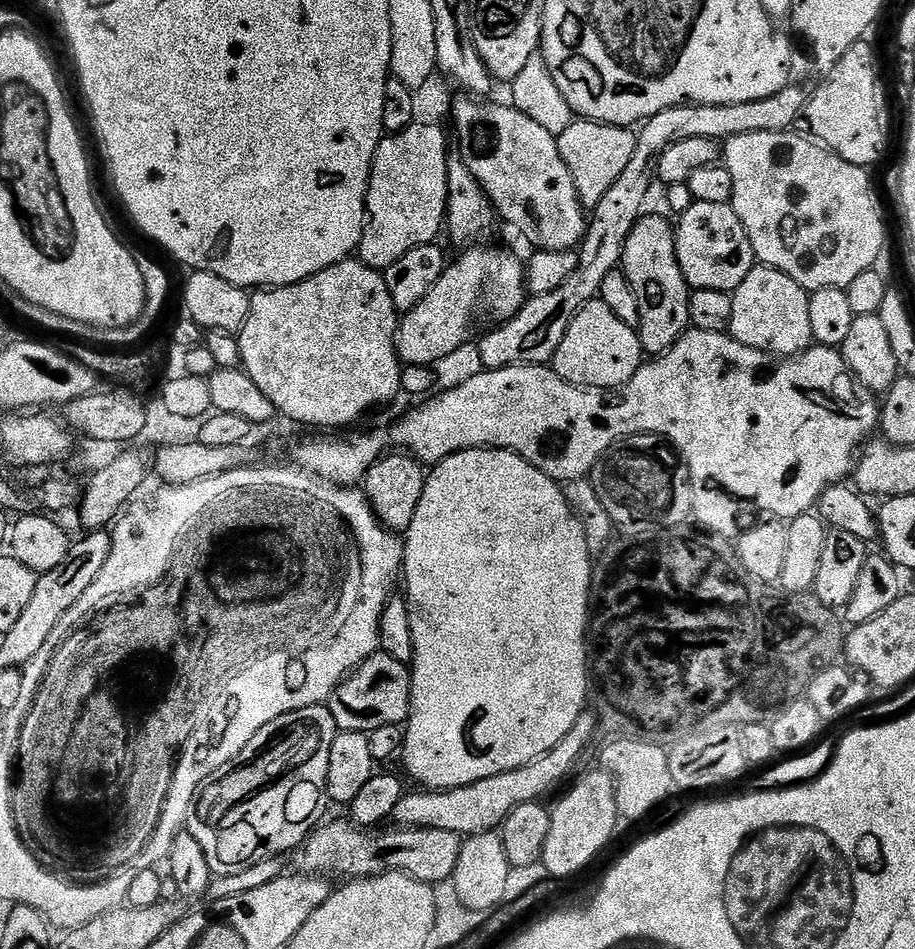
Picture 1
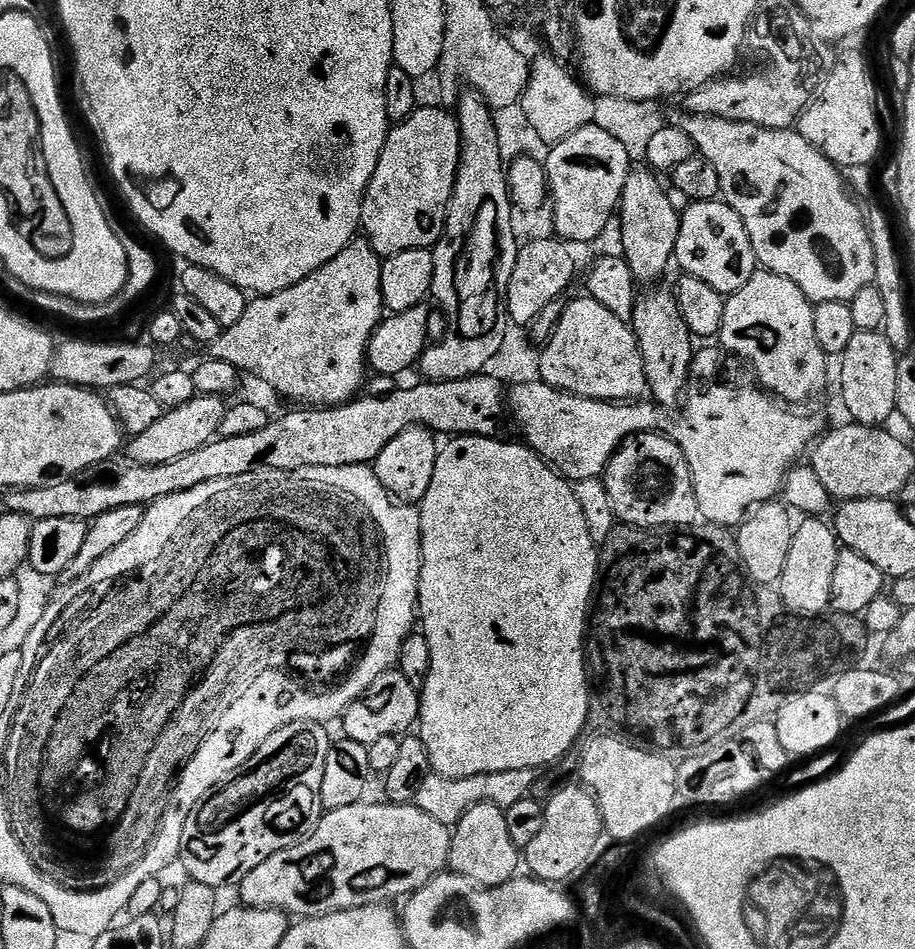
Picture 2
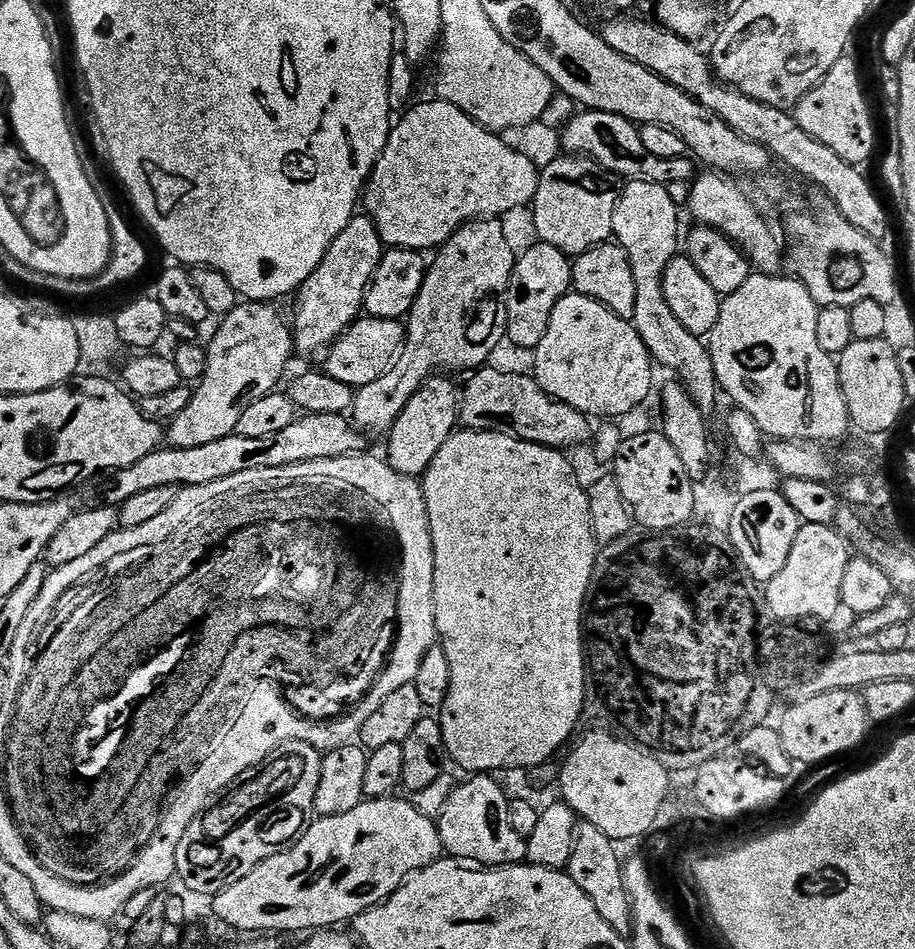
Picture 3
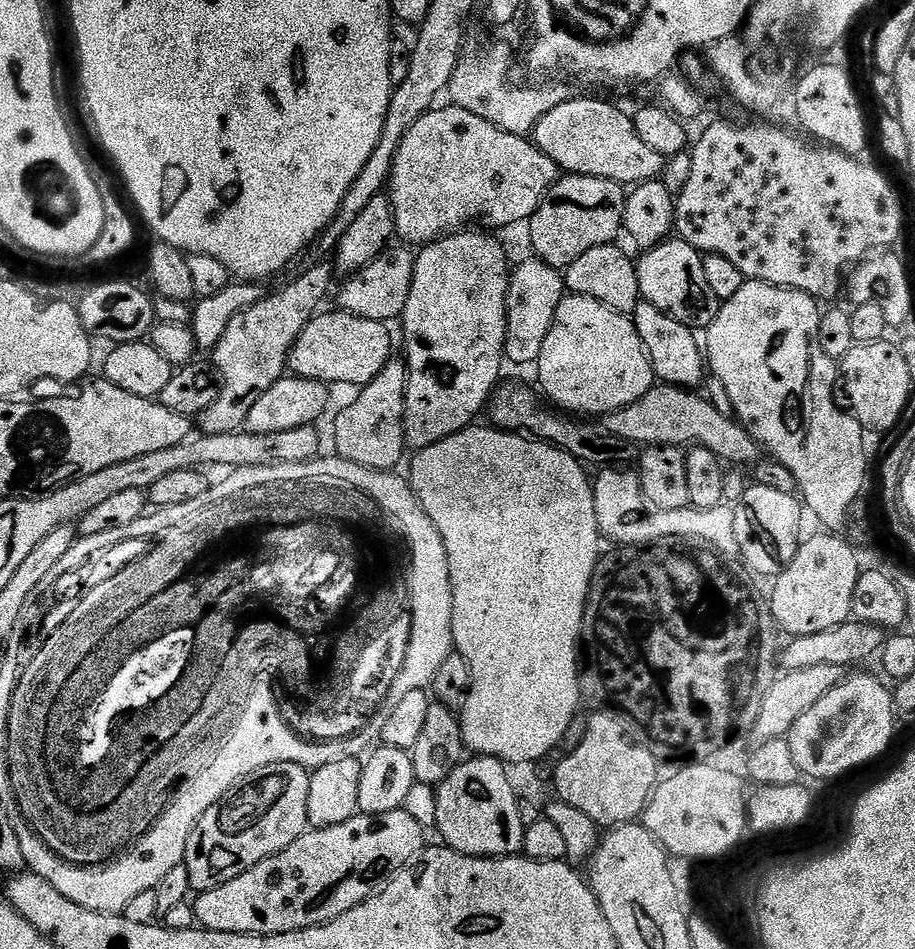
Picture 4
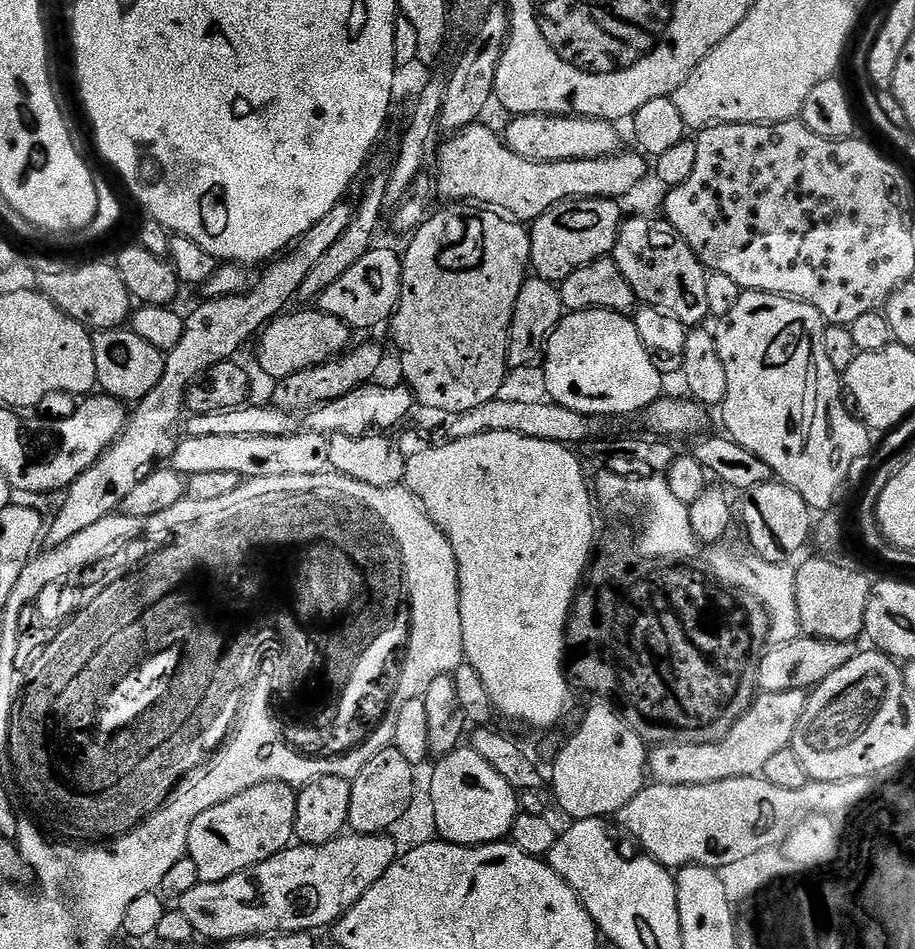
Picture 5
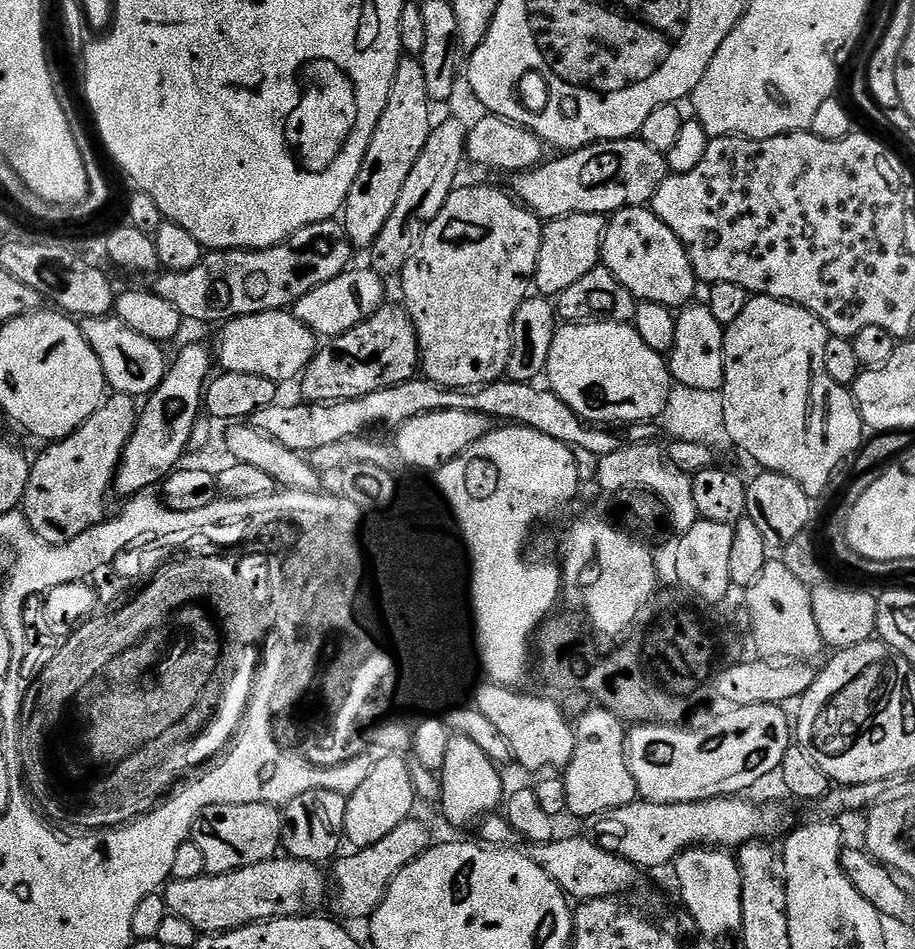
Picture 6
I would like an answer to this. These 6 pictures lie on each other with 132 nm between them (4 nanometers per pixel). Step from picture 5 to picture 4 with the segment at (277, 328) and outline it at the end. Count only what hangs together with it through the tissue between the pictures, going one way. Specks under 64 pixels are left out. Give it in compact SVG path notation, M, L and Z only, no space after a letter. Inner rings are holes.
M339 310L321 311L313 316L312 321L298 334L294 346L288 355L287 371L294 376L301 376L307 380L317 380L329 386L335 384L356 384L363 386L369 384L387 366L388 361L393 359L392 336L388 333L389 325L383 320L371 320L370 318L358 318L349 312Z

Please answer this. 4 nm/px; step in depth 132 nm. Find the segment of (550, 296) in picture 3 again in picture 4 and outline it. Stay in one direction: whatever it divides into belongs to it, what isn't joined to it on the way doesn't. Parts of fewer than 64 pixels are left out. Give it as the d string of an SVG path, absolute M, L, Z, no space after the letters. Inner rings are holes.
M535 258L513 267L508 282L508 337L504 343L507 363L535 365L542 354L542 342L554 326L554 314L566 295L563 275L546 262Z

